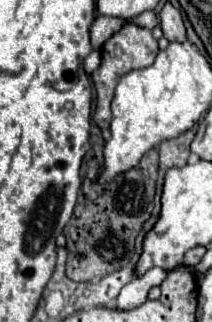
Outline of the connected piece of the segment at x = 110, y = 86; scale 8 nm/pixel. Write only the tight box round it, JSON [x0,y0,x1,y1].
[91,23,159,129]

